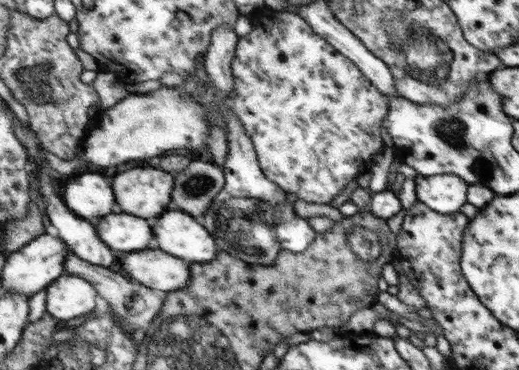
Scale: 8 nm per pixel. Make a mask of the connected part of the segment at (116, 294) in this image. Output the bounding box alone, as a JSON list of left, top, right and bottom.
[66,253,165,331]

